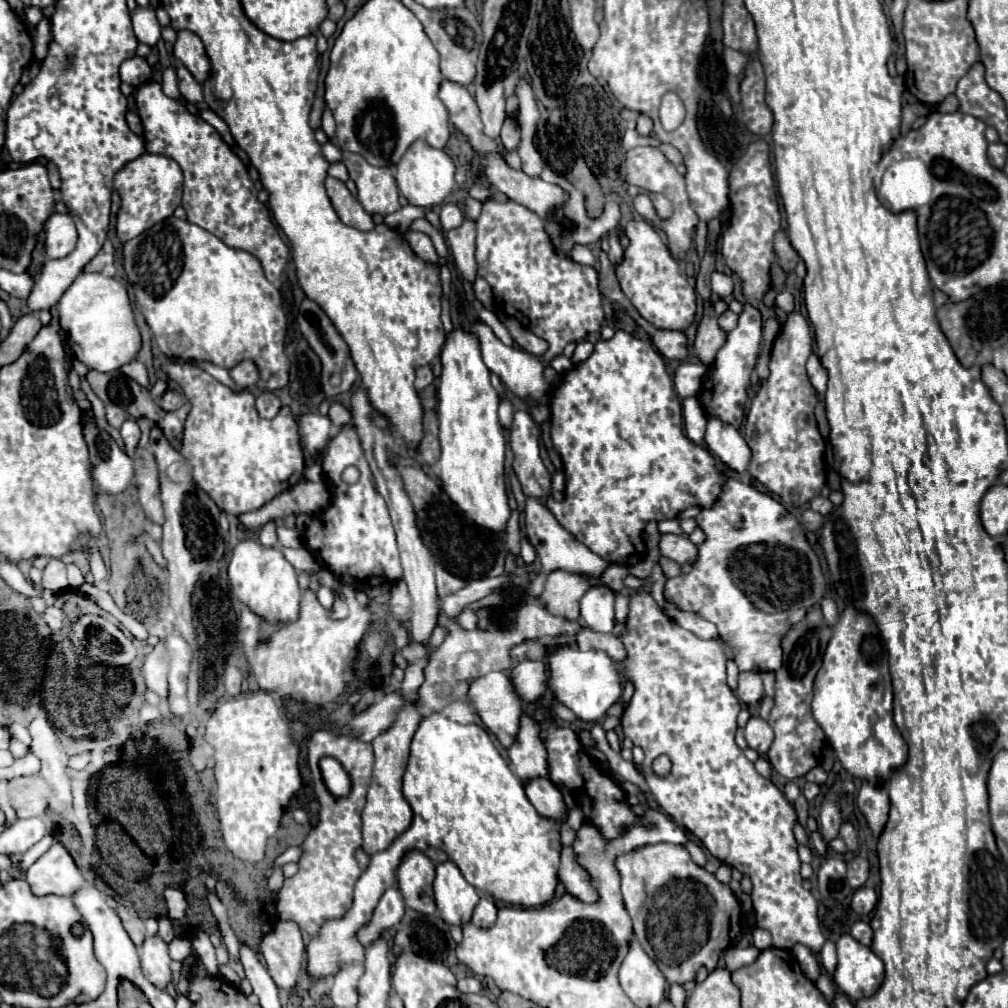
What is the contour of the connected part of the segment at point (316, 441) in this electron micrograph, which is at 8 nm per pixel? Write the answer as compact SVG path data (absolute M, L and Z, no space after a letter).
M305 413L299 417L299 435L303 447L313 455L319 457L325 451L325 445L331 437L331 421L319 413Z

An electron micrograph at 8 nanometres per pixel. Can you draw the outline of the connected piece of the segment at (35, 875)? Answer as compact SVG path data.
M57 841L41 859L29 867L27 883L35 895L53 893L67 897L85 885L79 867L61 841Z

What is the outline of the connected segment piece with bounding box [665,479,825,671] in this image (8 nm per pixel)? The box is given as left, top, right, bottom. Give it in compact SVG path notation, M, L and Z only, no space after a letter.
M729 479L717 503L711 509L701 509L695 519L707 539L699 545L699 559L693 563L691 573L667 581L665 599L683 611L695 611L715 623L721 639L733 647L739 671L777 671L783 655L781 639L787 629L799 623L807 615L807 609L821 603L825 595L825 577L803 527L777 499L737 479Z

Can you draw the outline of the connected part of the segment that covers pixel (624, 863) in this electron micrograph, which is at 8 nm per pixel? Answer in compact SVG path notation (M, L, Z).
M659 843L657 847L649 845L639 851L621 855L617 859L617 869L621 873L625 907L633 919L635 939L639 941L643 951L659 965L661 973L669 983L683 985L687 981L693 981L699 967L707 967L707 971L713 971L721 955L741 939L733 937L733 921L741 915L741 907L733 891L729 889L729 885L719 883L715 875L695 865L689 857L689 851L683 845Z

